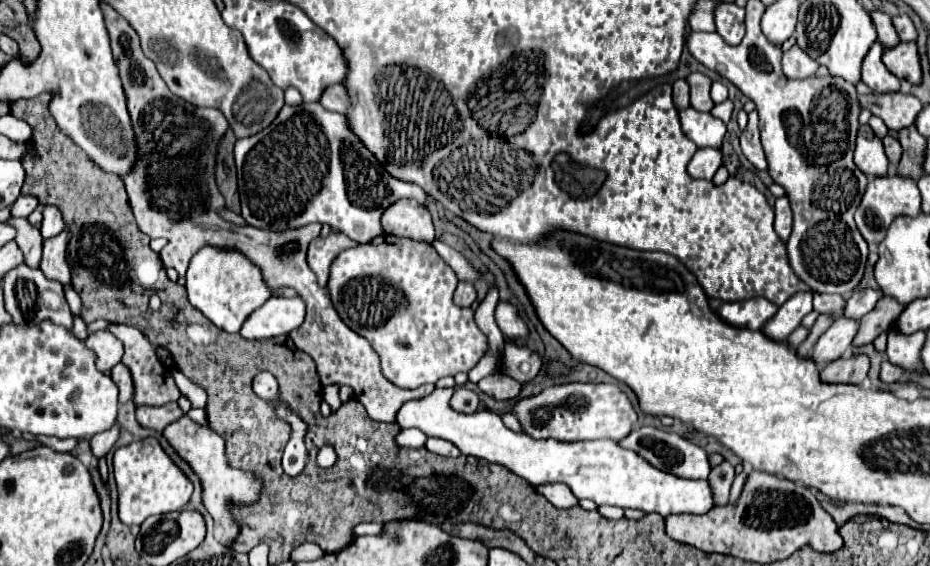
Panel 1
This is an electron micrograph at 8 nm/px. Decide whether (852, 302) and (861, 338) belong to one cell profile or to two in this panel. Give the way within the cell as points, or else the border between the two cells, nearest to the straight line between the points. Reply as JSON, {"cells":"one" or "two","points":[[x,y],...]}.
{"cells":"two","points":[[858,320],[861,320],[867,313],[870,313],[875,308],[877,301],[879,301],[879,299],[881,299],[881,297],[884,296]]}

